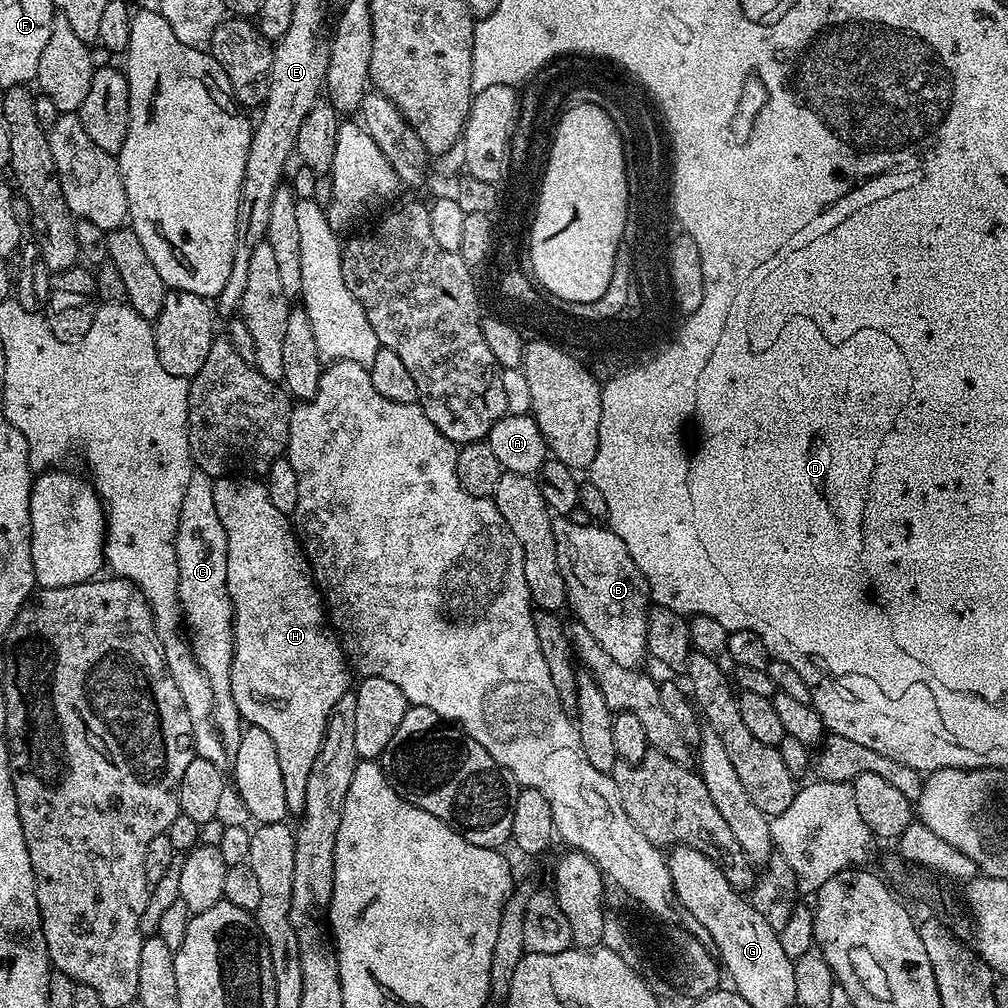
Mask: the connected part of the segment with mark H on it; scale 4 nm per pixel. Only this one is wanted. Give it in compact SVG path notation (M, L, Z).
M233 474L221 476L212 485L214 490L214 510L218 510L218 522L222 522L222 530L226 534L226 582L228 593L232 603L232 669L230 670L230 690L234 698L234 706L238 706L238 714L245 725L252 725L270 734L274 742L275 753L278 756L278 763L281 767L283 789L286 792L286 806L288 815L292 818L299 818L304 815L306 806L306 785L310 782L310 770L314 766L314 758L318 758L318 750L324 741L324 731L330 718L330 710L334 710L334 702L342 698L342 694L350 691L348 676L350 677L350 665L344 649L341 648L339 639L330 627L326 619L326 608L322 603L322 593L316 587L316 577L312 575L312 566L304 549L300 547L300 541L294 531L294 524L289 517L282 514L282 510L274 507L270 502L267 483L258 481L248 474Z

